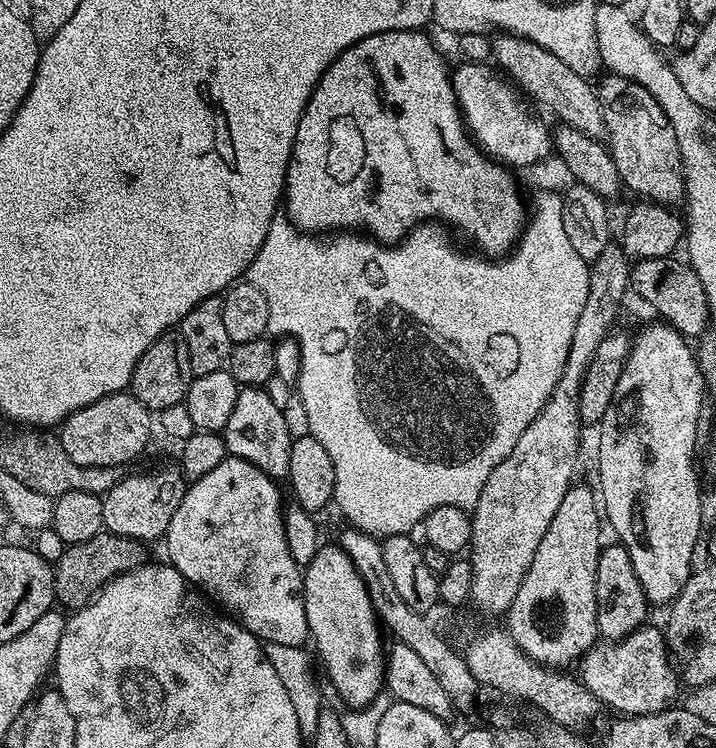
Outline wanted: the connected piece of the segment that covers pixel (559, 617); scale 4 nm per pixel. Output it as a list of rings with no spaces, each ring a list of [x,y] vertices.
[[[573,486],[562,498],[562,506],[558,506],[558,514],[554,514],[550,526],[546,526],[542,542],[538,542],[538,550],[526,570],[526,578],[522,578],[522,586],[518,586],[518,594],[506,613],[507,632],[535,664],[543,664],[551,670],[568,670],[572,663],[573,667],[598,643],[600,631],[596,621],[596,570],[602,547],[600,524],[602,528],[597,493],[593,489],[591,492],[588,488]]]

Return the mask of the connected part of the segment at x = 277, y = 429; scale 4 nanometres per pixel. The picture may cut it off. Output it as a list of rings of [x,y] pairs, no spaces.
[[[263,387],[240,388],[238,398],[234,402],[234,411],[230,414],[230,422],[226,422],[222,433],[225,450],[229,456],[237,456],[254,466],[258,466],[273,480],[280,482],[290,470],[290,446],[293,438],[286,428],[281,405]]]

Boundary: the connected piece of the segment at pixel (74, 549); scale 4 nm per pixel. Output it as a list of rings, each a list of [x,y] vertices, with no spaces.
[[[107,530],[81,544],[67,545],[62,558],[54,564],[56,600],[64,603],[63,607],[68,610],[83,608],[112,577],[149,563],[148,548],[145,541],[131,540]]]

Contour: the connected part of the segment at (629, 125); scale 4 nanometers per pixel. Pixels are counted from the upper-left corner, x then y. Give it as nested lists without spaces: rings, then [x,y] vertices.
[[[605,75],[605,80],[598,84],[601,110],[604,111],[605,130],[607,132],[606,147],[611,152],[614,162],[618,166],[623,187],[637,192],[638,197],[654,204],[676,206],[684,200],[684,163],[678,150],[678,138],[674,138],[674,126],[662,114],[662,106],[650,98],[638,82],[630,82],[621,76]]]

